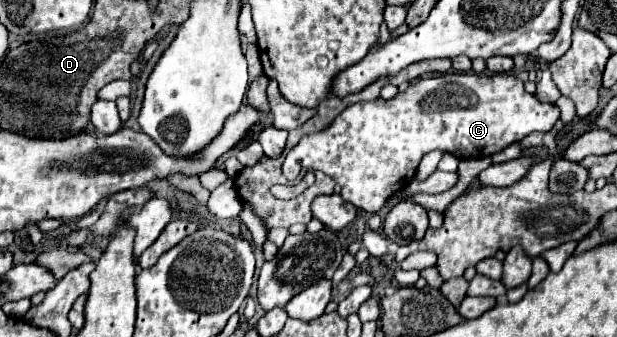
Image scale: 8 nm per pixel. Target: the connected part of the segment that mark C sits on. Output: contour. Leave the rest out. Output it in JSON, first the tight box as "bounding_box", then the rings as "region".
{"bounding_box":[283,73,559,213],"region":[[[443,73],[439,77],[415,79],[407,91],[397,93],[393,99],[375,99],[367,103],[355,103],[347,107],[331,127],[305,135],[297,147],[293,147],[283,163],[283,175],[293,181],[299,171],[323,171],[333,177],[341,187],[341,197],[361,207],[367,213],[379,213],[385,199],[395,191],[401,191],[415,177],[417,165],[429,151],[447,151],[459,159],[491,157],[511,143],[521,141],[533,131],[549,131],[559,119],[559,109],[551,103],[541,103],[535,95],[527,93],[523,81],[513,75],[501,73]]]}

